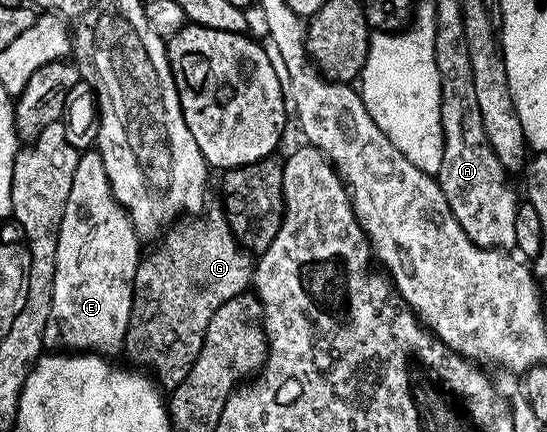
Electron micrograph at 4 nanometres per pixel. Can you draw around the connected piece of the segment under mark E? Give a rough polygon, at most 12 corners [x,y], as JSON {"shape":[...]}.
{"shape":[[97,150],[58,228],[49,350],[126,345],[141,257]]}

